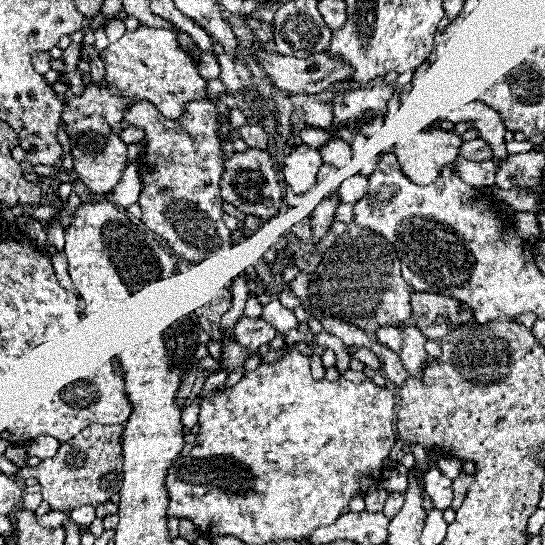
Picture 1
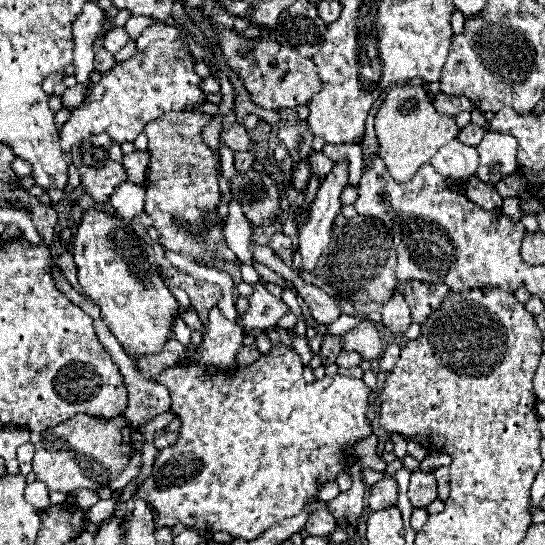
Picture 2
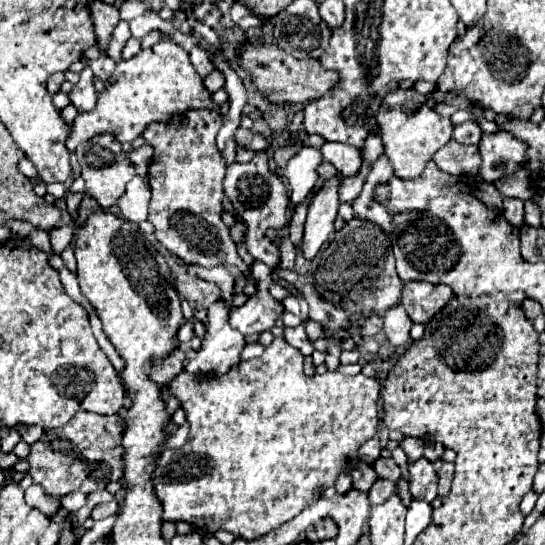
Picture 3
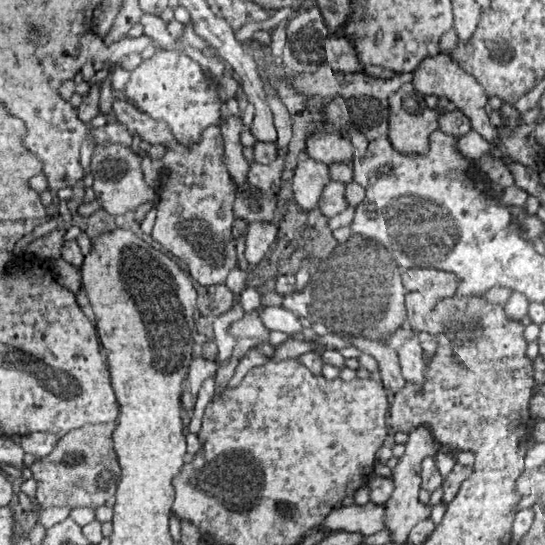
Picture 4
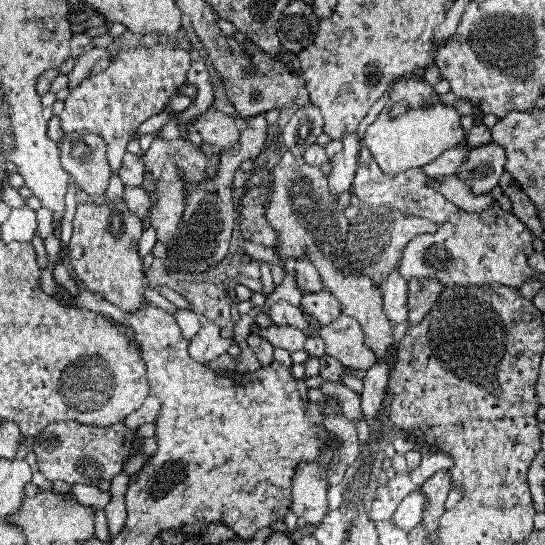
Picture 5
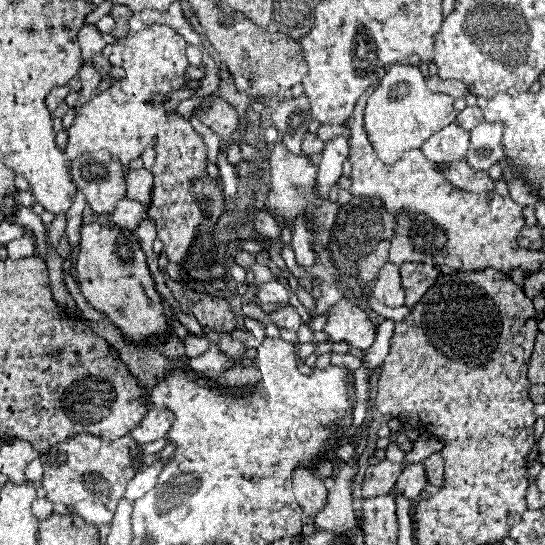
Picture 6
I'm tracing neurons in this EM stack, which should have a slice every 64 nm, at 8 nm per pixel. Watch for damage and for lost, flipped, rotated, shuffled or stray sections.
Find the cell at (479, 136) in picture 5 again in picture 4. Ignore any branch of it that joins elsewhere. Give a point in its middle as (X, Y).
(451, 123)

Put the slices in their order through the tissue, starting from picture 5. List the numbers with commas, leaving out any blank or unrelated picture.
5, 6, 2, 3, 1, 4

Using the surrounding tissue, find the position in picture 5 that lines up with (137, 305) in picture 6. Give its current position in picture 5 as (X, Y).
(131, 288)

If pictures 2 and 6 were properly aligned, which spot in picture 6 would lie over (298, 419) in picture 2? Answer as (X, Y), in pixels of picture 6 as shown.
(292, 402)

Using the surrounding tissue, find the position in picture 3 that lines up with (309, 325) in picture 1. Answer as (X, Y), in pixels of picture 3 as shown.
(303, 318)

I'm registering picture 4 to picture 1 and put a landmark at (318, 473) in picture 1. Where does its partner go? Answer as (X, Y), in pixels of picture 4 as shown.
(311, 469)

